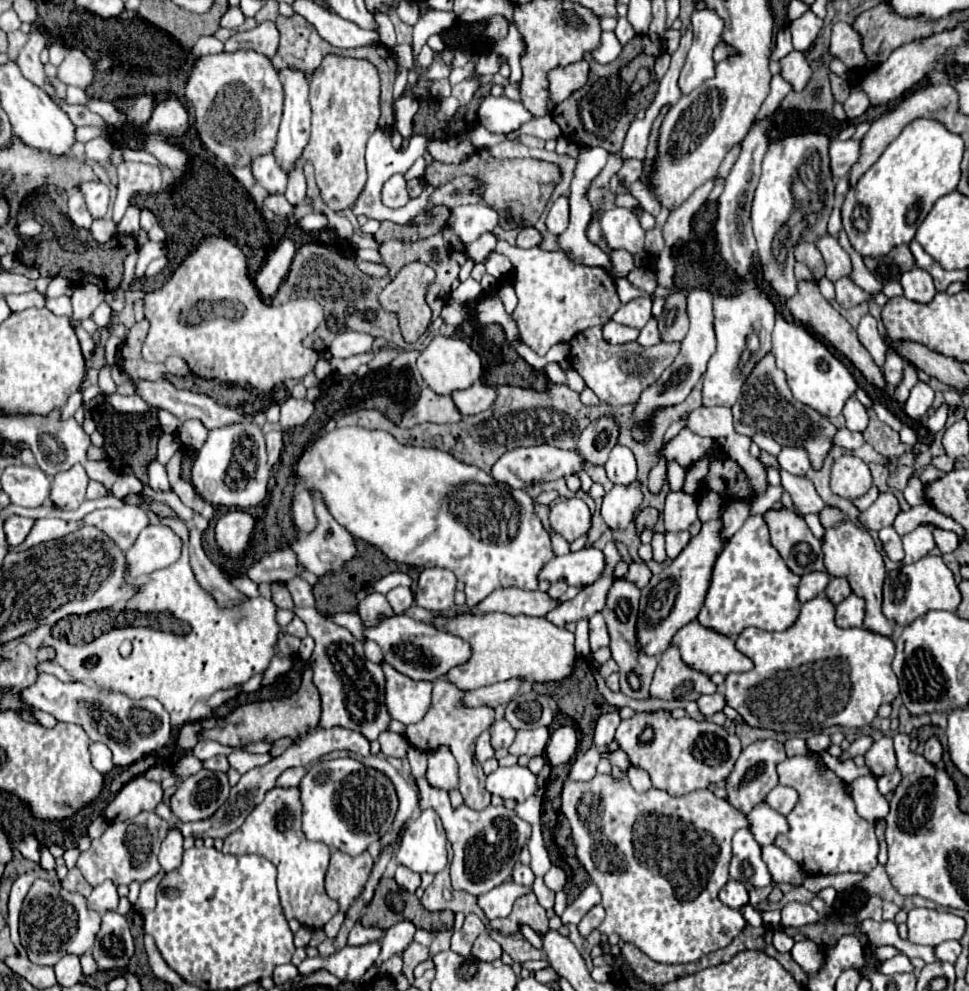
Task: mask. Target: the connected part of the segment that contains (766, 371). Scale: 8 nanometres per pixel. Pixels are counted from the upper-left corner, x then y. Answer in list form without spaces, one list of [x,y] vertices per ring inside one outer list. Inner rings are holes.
[[[767,352],[753,372],[749,374],[747,382],[743,384],[741,398],[733,404],[733,416],[735,416],[735,432],[745,436],[763,434],[779,442],[781,446],[793,446],[793,448],[805,448],[809,454],[809,462],[813,470],[821,470],[825,456],[833,448],[833,438],[837,434],[837,426],[831,424],[825,416],[821,416],[817,410],[813,410],[807,404],[801,404],[793,398],[785,374],[775,366],[775,356]]]

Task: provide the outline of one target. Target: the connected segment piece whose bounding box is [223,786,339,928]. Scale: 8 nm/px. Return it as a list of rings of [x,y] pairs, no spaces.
[[[297,786],[271,788],[265,794],[263,802],[259,806],[255,806],[255,810],[247,816],[243,826],[225,838],[223,852],[225,854],[259,854],[277,866],[277,872],[279,872],[277,888],[279,888],[283,914],[287,920],[295,918],[303,926],[321,928],[333,914],[337,914],[339,908],[335,906],[335,902],[331,902],[331,898],[327,898],[325,888],[323,888],[323,878],[325,878],[325,870],[329,864],[329,848],[323,842],[307,842],[307,838],[301,830],[301,790]]]

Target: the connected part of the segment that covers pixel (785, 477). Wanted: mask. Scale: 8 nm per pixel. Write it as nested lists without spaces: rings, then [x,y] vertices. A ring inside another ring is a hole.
[[[781,470],[781,484],[789,492],[793,506],[801,514],[809,514],[809,512],[817,514],[825,506],[825,502],[821,500],[821,496],[817,494],[817,490],[809,478],[793,476],[793,474],[787,474],[785,470]]]

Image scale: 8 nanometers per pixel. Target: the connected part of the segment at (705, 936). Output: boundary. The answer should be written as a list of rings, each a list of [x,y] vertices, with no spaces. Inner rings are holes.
[[[597,774],[597,776],[595,776],[593,780],[589,780],[589,782],[571,782],[571,780],[567,780],[565,786],[571,786],[571,830],[573,830],[573,842],[575,842],[575,846],[577,846],[577,858],[579,858],[579,862],[583,864],[583,868],[589,872],[591,880],[595,882],[595,886],[599,888],[599,892],[601,892],[601,904],[603,904],[603,908],[605,908],[605,912],[607,912],[605,920],[603,920],[601,926],[599,926],[599,932],[603,932],[603,934],[607,934],[607,936],[609,936],[609,934],[619,934],[621,940],[635,944],[641,952],[645,952],[645,954],[647,954],[651,960],[655,960],[655,962],[687,964],[687,962],[697,962],[701,956],[705,956],[705,954],[709,954],[709,952],[715,952],[715,950],[725,948],[725,946],[745,928],[747,922],[745,922],[745,918],[741,916],[741,912],[739,912],[739,910],[733,910],[733,908],[729,908],[729,906],[725,906],[725,904],[717,898],[719,888],[723,888],[725,882],[729,880],[731,836],[733,836],[733,832],[739,830],[739,828],[749,828],[749,820],[747,820],[747,816],[745,816],[743,812],[735,810],[727,800],[717,798],[711,790],[695,790],[695,792],[691,792],[691,794],[687,794],[687,796],[683,796],[683,798],[673,798],[673,796],[669,796],[667,792],[657,790],[657,788],[651,788],[649,792],[639,794],[639,792],[635,792],[635,790],[631,788],[631,784],[629,784],[627,778],[615,782],[615,780],[611,780],[611,776],[601,776],[601,774]],[[645,812],[649,812],[647,826],[639,826],[639,832],[637,832],[635,822],[637,822],[637,818],[639,818],[641,814],[645,814]],[[685,864],[691,866],[691,900],[681,900],[679,892],[675,892],[675,888],[673,888],[675,882],[677,882],[677,886],[679,886],[679,882],[681,882],[679,876],[683,876],[681,870],[683,870]]]

